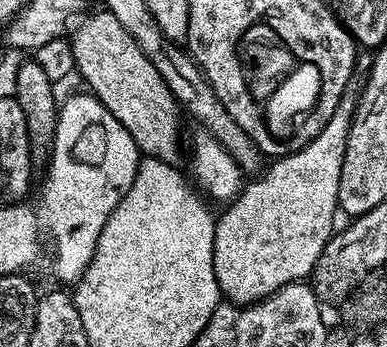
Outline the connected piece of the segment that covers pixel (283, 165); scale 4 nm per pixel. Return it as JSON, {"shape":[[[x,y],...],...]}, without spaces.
{"shape":[[[359,58],[354,64],[351,75],[340,101],[336,105],[336,113],[328,117],[326,128],[309,143],[303,143],[298,151],[275,158],[274,163],[265,168],[257,177],[245,184],[234,196],[230,207],[221,216],[217,216],[214,225],[214,252],[212,253],[212,269],[216,273],[218,290],[229,302],[239,305],[259,303],[272,293],[276,293],[284,285],[306,281],[311,278],[317,258],[327,245],[330,236],[336,231],[334,214],[339,214],[338,186],[340,185],[340,169],[344,161],[344,149],[348,143],[350,122],[354,120],[354,110],[358,108],[358,96],[366,87],[366,78],[370,75],[371,60]]]}

